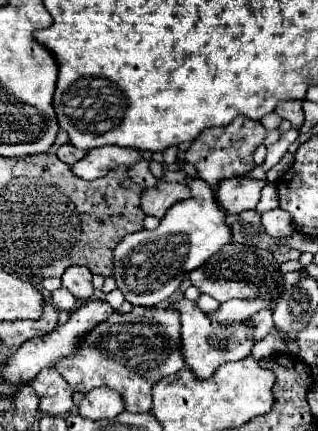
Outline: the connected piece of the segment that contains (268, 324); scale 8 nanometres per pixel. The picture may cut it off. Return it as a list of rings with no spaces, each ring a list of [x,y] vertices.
[[[261,310],[255,316],[251,316],[251,324],[255,324],[255,340],[261,340],[269,334],[273,328],[273,312],[271,310]]]

